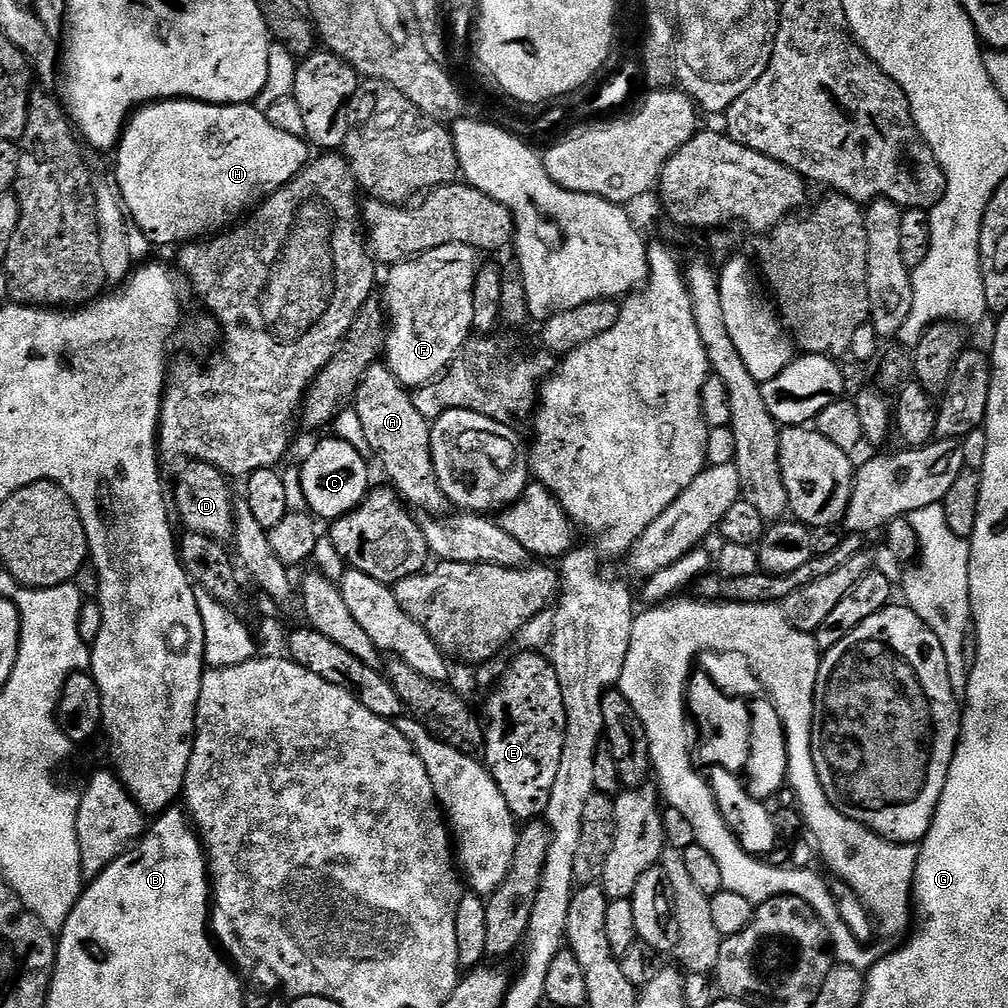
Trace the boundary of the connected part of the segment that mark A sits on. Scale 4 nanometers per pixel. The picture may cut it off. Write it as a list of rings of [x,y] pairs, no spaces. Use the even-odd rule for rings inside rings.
[[[378,362],[364,376],[354,410],[360,416],[365,441],[371,444],[372,440],[373,446],[380,451],[395,491],[409,505],[418,504],[432,512],[430,514],[447,513],[444,511],[450,508],[450,501],[440,488],[432,461],[432,424],[418,412],[418,406],[412,401],[412,392],[404,387],[390,367]]]

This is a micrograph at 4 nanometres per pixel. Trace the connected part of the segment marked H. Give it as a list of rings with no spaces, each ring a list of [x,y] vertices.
[[[183,98],[161,100],[141,107],[128,122],[115,153],[114,179],[124,196],[131,223],[156,244],[180,246],[235,225],[257,202],[267,201],[264,200],[267,196],[275,197],[277,190],[304,171],[310,160],[307,147],[301,137],[275,128],[267,115],[252,104],[211,105]]]

